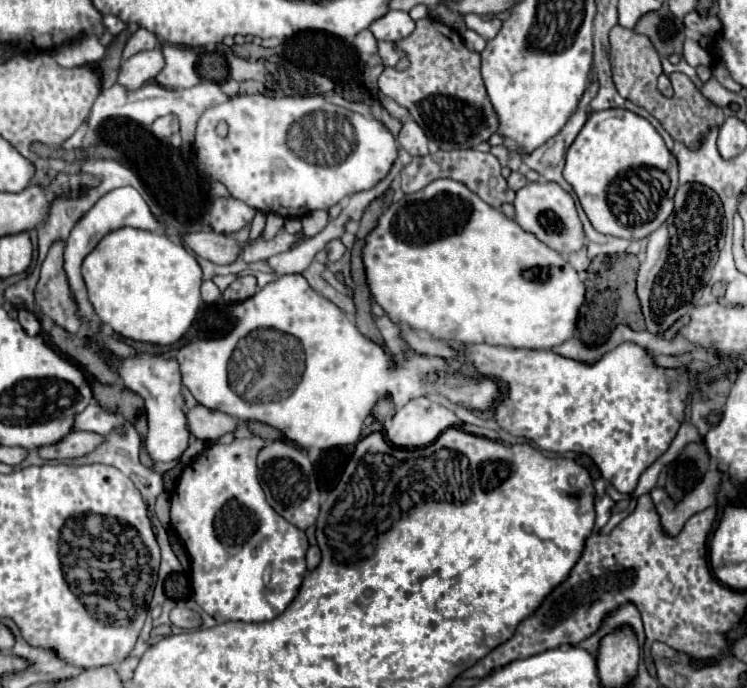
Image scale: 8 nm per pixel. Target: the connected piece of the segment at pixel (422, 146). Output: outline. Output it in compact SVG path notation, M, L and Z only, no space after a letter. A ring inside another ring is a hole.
M407 119L407 121L403 123L403 129L401 129L401 133L397 135L397 141L399 141L399 145L401 145L409 155L413 155L413 157L417 157L417 155L427 155L427 153L429 153L429 149L427 149L429 139L427 139L427 135L423 133L423 129L421 129L413 119Z

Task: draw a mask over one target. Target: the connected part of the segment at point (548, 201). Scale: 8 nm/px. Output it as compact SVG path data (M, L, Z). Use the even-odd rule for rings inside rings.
M549 181L527 183L525 187L521 187L517 191L513 205L515 205L517 225L523 231L533 233L547 247L551 247L563 255L575 253L583 247L585 235L583 235L583 227L581 227L581 221L575 211L575 203L571 199L571 195L567 191L563 191L557 183L549 183Z

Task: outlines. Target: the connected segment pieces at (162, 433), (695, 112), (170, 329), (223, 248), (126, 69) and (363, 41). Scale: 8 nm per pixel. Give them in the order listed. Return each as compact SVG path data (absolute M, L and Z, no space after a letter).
M137 355L133 359L123 359L119 367L121 381L127 389L139 393L145 399L145 411L149 421L149 431L145 435L145 449L153 461L173 461L179 459L187 449L187 421L183 413L183 395L181 395L181 373L175 359L161 359L157 355Z
M615 25L609 33L609 41L611 41L613 81L615 81L617 91L621 93L621 97L625 97L631 103L637 103L645 111L649 111L675 141L685 143L685 147L697 149L697 147L701 147L705 135L711 129L723 125L723 121L725 121L723 109L719 105L711 103L687 75L677 73L671 77L673 97L665 97L659 93L657 77L661 75L661 61L659 61L659 53L655 51L653 43L649 41L649 37L639 35L621 25Z
M121 227L107 233L83 261L89 301L115 333L143 343L171 345L191 327L201 305L201 267L195 257L161 231Z
M213 231L183 233L183 241L185 241L185 247L189 247L193 253L219 265L233 263L241 253L241 245L237 241L233 241L227 235L213 233Z
M159 49L153 51L141 51L127 59L119 69L117 83L129 91L135 91L145 81L151 81L157 77L157 73L165 67L163 53Z
M365 29L355 37L355 47L357 47L359 55L375 55L377 53L377 39L373 39L373 33L369 29Z

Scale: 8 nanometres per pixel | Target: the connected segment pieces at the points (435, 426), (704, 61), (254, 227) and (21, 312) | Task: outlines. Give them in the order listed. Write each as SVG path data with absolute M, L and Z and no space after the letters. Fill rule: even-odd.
M427 397L411 399L391 421L385 423L385 437L395 447L425 447L433 443L447 427L457 425L457 417Z
M687 39L685 41L685 47L683 47L683 57L685 57L685 61L689 63L689 65L693 65L693 67L697 67L697 65L711 65L713 61L711 61L711 55L703 49L703 47L699 47L699 43L695 41L695 39Z
M257 211L255 217L253 217L251 221L248 243L254 241L261 235L263 229L265 228L265 223L266 223L266 214Z
M20 308L18 310L17 320L19 321L23 329L25 329L25 331L27 331L27 333L29 333L29 335L31 336L37 335L41 332L41 325L39 321L28 310Z

